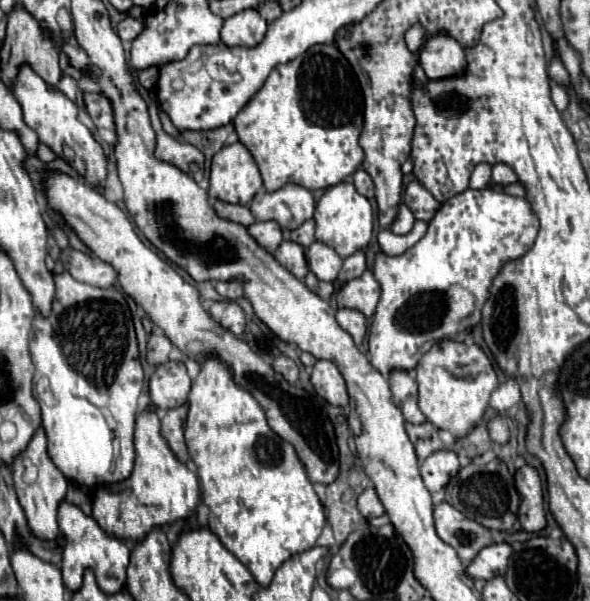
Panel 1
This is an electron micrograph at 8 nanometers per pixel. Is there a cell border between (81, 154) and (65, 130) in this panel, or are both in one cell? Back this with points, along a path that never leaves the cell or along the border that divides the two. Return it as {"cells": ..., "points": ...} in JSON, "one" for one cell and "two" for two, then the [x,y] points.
{"cells":"one","points":[[70,141]]}

